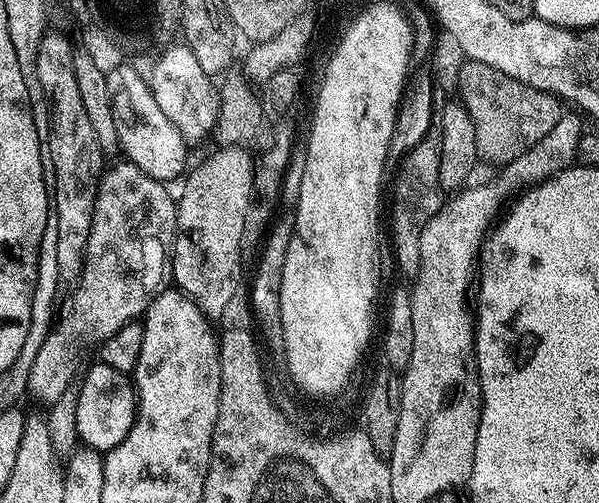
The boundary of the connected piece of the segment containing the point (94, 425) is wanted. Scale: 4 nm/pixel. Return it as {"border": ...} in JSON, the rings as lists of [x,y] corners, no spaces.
{"border":[[[102,363],[94,364],[86,366],[77,385],[75,436],[88,450],[106,451],[117,447],[117,443],[121,443],[135,426],[137,398],[132,378],[128,374],[113,371],[113,367]]]}

